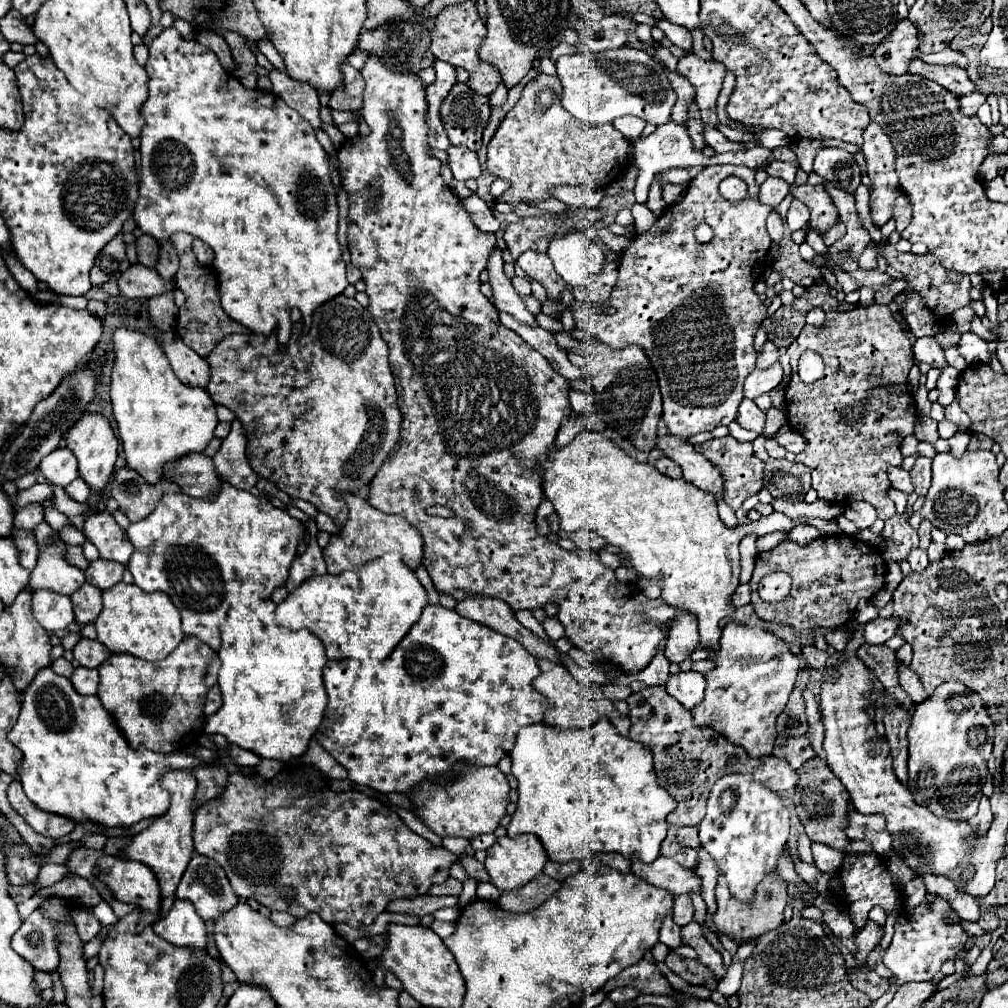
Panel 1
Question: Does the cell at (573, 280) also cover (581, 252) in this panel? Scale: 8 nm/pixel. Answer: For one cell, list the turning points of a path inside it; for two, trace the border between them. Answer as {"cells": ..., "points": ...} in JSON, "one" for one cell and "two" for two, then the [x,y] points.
{"cells":"one","points":[[574,266]]}

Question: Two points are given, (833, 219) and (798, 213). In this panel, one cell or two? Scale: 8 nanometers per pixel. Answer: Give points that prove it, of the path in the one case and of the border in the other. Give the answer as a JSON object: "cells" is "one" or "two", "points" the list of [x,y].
{"cells":"two","points":[[793,198],[799,199],[801,203],[804,203],[809,208],[810,219],[808,222],[808,226]]}

